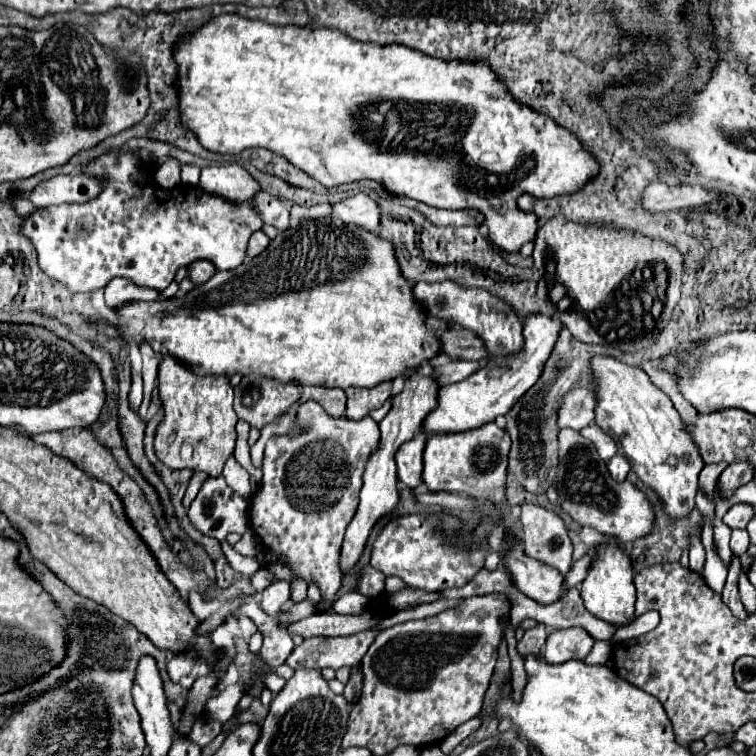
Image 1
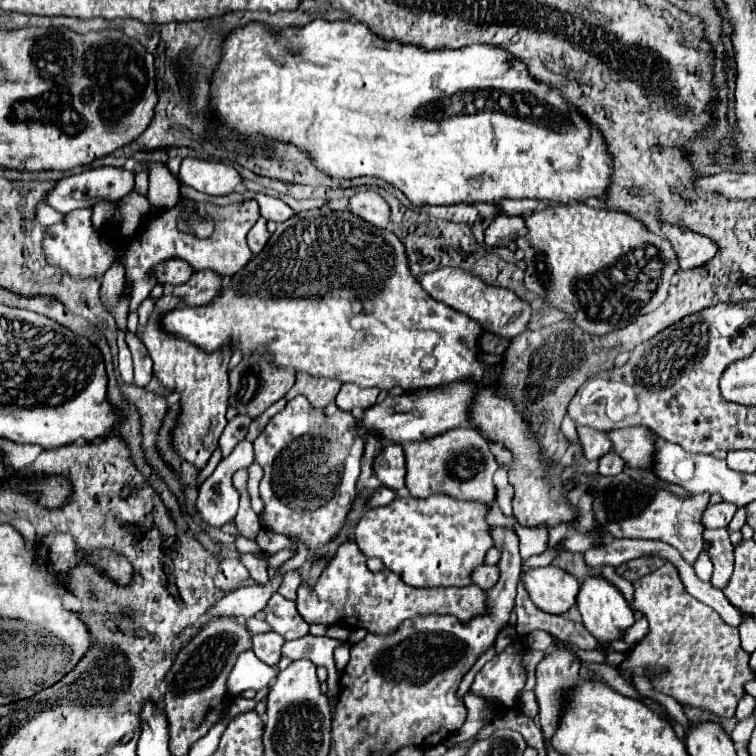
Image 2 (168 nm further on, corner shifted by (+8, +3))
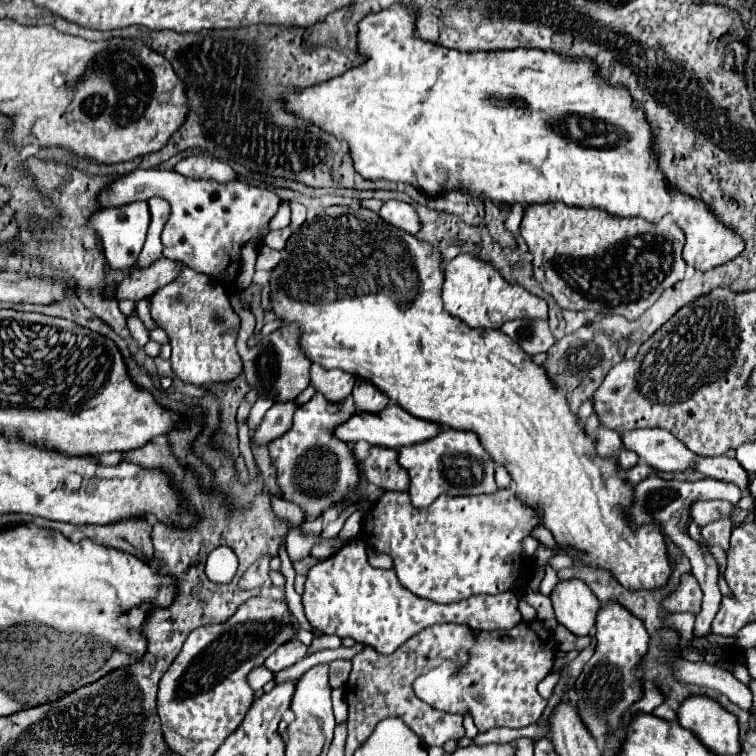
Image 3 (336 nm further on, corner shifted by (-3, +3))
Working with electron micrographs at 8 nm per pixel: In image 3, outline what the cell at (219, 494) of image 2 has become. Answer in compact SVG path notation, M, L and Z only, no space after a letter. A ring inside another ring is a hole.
M274 403L274 407L264 415L260 427L254 431L254 439L258 445L270 443L272 439L282 437L292 427L292 415L296 411L296 403Z

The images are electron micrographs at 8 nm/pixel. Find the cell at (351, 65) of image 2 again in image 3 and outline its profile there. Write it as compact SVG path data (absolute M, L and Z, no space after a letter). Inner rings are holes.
M396 3L380 13L366 15L360 21L360 51L364 51L364 55L368 55L368 63L364 63L364 67L356 67L352 71L346 71L344 75L330 79L328 83L320 83L316 87L308 87L304 91L294 91L288 97L288 109L292 109L292 113L324 127L324 131L336 135L338 139L348 139L348 145L352 147L354 167L356 167L356 171L360 171L360 175L364 175L364 179L402 181L402 183L410 183L414 187L422 189L428 195L436 195L436 191L440 191L440 187L456 187L456 183L468 183L468 187L472 187L472 191L476 191L476 195L488 197L497 204L521 203L530 205L562 201L566 205L606 209L608 213L612 213L616 217L644 217L648 221L658 221L666 213L670 213L686 235L682 259L686 261L686 265L690 265L698 271L714 269L726 261L732 261L734 257L738 257L742 253L744 241L734 231L730 231L730 227L726 227L708 205L704 205L700 199L694 199L690 195L684 197L684 193L680 193L678 189L668 187L662 171L656 167L656 151L652 151L651 146L652 141L654 141L654 133L648 127L644 109L640 109L632 103L628 89L624 89L622 85L606 83L598 75L596 63L592 63L586 57L572 59L572 57L558 55L554 51L540 51L540 49L514 49L514 51L490 51L490 53L488 51L486 53L484 51L472 51L472 53L454 51L454 49L418 39L416 27L414 27L414 23L416 23L414 13L416 11L410 5Z

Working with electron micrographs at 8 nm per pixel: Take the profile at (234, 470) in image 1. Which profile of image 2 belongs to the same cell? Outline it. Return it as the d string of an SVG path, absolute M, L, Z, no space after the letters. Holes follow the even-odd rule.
M237 415L233 421L227 423L227 427L223 429L223 435L219 439L219 449L221 449L221 457L225 459L229 455L229 451L233 451L233 447L245 439L247 427L249 427L251 419L245 419L241 415Z

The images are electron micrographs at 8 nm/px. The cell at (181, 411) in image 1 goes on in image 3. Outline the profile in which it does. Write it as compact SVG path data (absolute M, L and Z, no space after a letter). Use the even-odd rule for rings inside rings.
M182 267L174 281L150 295L150 313L170 337L172 369L184 383L232 381L242 373L242 359L236 351L240 317L234 313L226 289L218 281Z

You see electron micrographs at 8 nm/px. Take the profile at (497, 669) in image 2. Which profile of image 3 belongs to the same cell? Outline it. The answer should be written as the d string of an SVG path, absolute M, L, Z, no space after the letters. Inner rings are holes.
M538 619L522 621L516 627L504 629L504 631L480 631L468 651L466 663L462 663L452 675L448 675L444 679L430 681L430 675L420 675L414 681L414 691L422 701L426 701L428 705L432 705L438 711L458 713L458 715L470 713L474 719L474 725L478 727L480 733L494 729L494 727L512 727L512 729L526 727L530 723L536 723L548 705L548 701L538 695L536 685L552 671L556 653L558 653L558 649L556 649L552 631Z

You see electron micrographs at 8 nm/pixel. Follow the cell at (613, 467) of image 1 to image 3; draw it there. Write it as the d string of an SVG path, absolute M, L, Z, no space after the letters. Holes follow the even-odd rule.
M622 449L622 451L620 451L620 455L618 455L618 465L620 465L622 471L632 469L636 463L638 463L638 455L636 455L636 453L632 453L632 451L628 451L628 449Z

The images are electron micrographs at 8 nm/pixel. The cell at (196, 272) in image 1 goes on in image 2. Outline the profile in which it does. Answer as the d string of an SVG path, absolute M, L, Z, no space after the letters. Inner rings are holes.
M169 259L169 263L159 263L153 273L161 285L181 285L191 279L193 267L183 259Z

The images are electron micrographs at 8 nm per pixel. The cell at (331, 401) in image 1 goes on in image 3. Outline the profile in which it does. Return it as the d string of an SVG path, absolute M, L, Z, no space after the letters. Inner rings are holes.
M312 365L312 385L318 393L326 395L332 401L342 401L352 393L356 377L352 373L346 373L342 369L324 369L322 365Z

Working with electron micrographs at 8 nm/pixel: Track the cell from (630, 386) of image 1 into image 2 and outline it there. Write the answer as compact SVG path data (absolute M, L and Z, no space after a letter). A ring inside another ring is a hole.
M645 425L607 431L607 437L613 443L613 451L633 469L649 469L653 465L653 453L657 443L653 435L655 433Z

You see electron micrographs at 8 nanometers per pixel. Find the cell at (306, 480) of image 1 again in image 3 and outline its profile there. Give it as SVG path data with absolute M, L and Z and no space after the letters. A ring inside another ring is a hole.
M316 393L308 403L296 409L292 429L268 445L270 457L278 469L278 485L284 491L284 499L300 505L310 521L328 507L336 505L344 493L354 489L360 481L358 461L354 453L344 441L338 441L332 435L332 427L348 421L354 411L356 409L352 395L348 395L348 399L332 403L324 395Z

